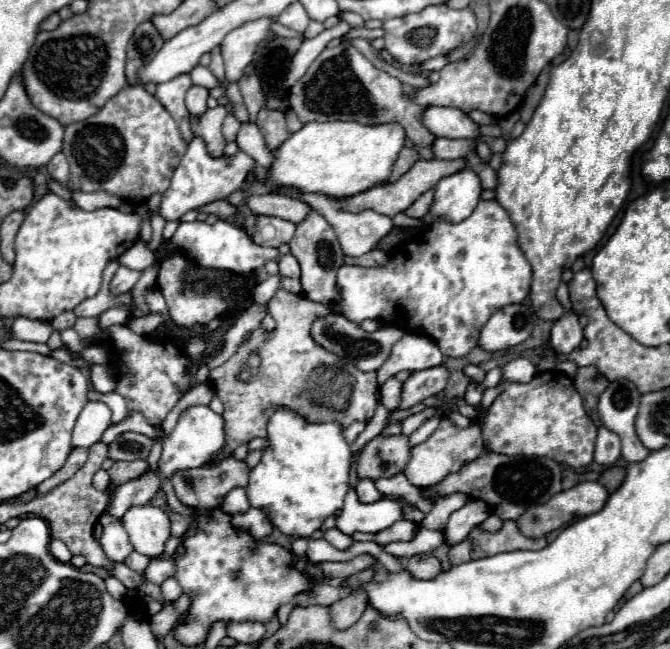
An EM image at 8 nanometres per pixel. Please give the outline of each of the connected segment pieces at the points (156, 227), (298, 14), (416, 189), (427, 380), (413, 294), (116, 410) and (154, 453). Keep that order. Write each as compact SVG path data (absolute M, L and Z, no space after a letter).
M152 214L152 240L148 242L148 248L152 248L152 252L156 252L162 242L162 228L164 226L166 226L166 220L160 214Z
M292 2L276 20L282 26L288 26L288 28L300 32L300 34L306 30L306 26L310 22L310 18L308 18L308 14L306 14L306 10L304 10L304 6L300 2Z
M418 160L398 182L394 184L380 184L380 186L374 186L362 194L356 194L352 198L344 198L340 200L340 206L348 212L364 212L364 210L374 210L374 212L380 212L384 216L394 216L398 212L404 212L420 194L424 194L426 190L434 188L444 176L452 176L460 170L466 168L466 160Z
M436 366L420 372L412 372L410 378L402 384L402 400L398 408L410 408L414 404L420 404L428 396L436 396L444 390L448 380L446 366Z
M480 200L476 210L458 224L434 220L432 226L418 240L406 244L402 250L392 254L386 266L362 268L344 264L338 270L342 314L350 322L360 324L366 318L390 318L394 313L400 318L399 327L432 336L444 356L468 354L476 346L478 330L486 324L494 310L500 310L508 304L524 302L524 298L528 296L530 280L532 270L518 248L516 230L510 222L508 212L496 200Z
M89 389L87 397L91 401L103 401L110 407L112 411L111 421L113 425L120 423L127 416L128 410L126 402L124 398L116 392L102 394L99 392L96 393L93 389Z
M154 438L154 446L149 454L147 462L152 470L158 470L158 460L162 453L162 438Z

